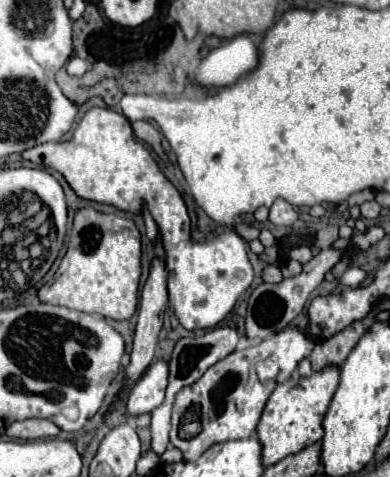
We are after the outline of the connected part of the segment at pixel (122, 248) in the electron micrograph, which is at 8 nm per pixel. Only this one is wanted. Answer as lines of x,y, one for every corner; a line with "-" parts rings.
91,206
77,210
67,252
53,278
41,286
39,298
49,304
101,314
113,320
131,318
139,302
141,237
135,222
129,218
103,214

